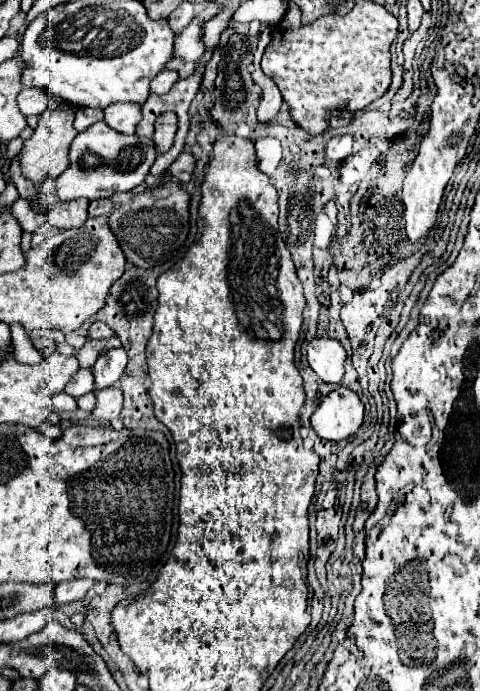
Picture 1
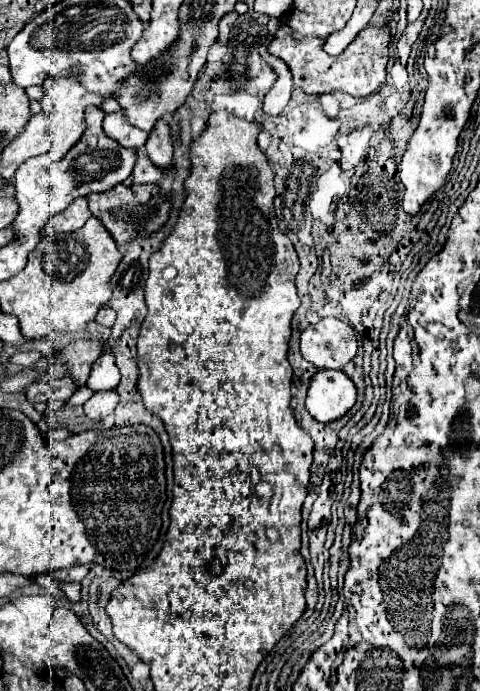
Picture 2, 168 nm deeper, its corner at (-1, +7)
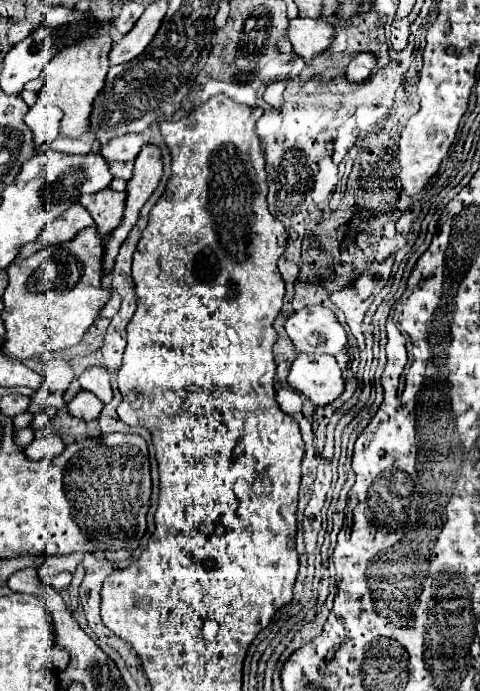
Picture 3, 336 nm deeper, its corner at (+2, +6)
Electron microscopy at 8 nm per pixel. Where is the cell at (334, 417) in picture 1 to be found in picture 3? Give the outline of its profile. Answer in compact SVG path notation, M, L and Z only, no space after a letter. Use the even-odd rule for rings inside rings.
M298 353L288 373L288 385L316 405L328 405L344 391L342 371L332 355Z

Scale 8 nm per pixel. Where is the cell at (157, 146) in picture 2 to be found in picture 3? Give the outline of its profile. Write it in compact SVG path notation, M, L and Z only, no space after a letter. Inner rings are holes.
M144 145L134 161L134 175L126 185L126 207L122 221L118 229L114 229L108 237L104 237L104 257L102 257L102 273L108 275L114 265L114 257L118 255L118 249L122 241L128 237L130 229L134 227L134 221L138 219L138 213L142 205L148 201L148 197L154 193L162 179L162 157L160 151L152 145Z

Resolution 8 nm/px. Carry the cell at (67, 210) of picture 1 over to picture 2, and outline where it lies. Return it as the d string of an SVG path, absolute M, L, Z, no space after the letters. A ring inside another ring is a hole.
M77 198L63 212L53 216L51 226L55 232L75 232L75 230L83 228L83 224L89 220L89 216L91 216L91 212L87 208L87 198Z

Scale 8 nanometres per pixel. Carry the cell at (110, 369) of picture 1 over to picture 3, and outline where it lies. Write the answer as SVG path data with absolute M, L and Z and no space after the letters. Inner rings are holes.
M88 367L78 377L82 389L94 393L104 405L112 401L112 387L110 387L110 375L104 367Z

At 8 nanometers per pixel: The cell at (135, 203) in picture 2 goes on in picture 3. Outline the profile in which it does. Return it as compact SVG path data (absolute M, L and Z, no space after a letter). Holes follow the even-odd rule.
M102 189L94 195L82 195L78 203L92 215L94 225L100 235L106 237L110 229L118 227L118 221L122 219L126 193L118 193L112 189Z

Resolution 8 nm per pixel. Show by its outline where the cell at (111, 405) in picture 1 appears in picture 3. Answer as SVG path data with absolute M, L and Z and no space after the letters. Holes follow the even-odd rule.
M80 391L68 405L66 405L68 413L72 417L78 417L82 421L94 421L100 411L102 411L102 403L98 401L98 397L94 397L94 393L90 391Z

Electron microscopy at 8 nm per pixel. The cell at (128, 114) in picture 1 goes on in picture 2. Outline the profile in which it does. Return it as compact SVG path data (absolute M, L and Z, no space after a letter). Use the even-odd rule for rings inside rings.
M123 110L107 114L103 120L103 128L113 140L117 140L121 146L127 146L127 148L139 148L147 140L147 134L143 130L127 122L127 116Z

